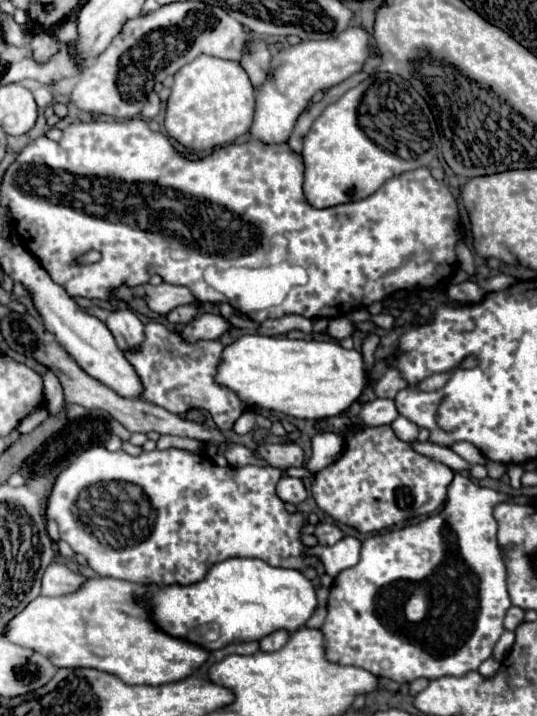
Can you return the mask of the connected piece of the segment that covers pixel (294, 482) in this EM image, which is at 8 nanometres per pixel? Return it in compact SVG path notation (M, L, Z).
M282 476L278 486L276 486L276 496L282 502L292 502L292 504L300 504L306 498L306 488L302 484L300 478L290 478L290 476Z

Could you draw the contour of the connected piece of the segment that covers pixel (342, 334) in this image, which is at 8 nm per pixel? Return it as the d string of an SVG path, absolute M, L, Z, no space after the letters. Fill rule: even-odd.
M332 318L328 324L328 334L336 340L342 340L354 332L354 324L346 318Z

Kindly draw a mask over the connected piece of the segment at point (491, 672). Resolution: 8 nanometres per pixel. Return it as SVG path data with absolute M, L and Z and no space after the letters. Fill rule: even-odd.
M488 658L486 662L482 662L482 664L480 664L478 672L480 672L484 678L492 678L492 676L496 676L498 668L500 668L500 662L496 662L494 658Z

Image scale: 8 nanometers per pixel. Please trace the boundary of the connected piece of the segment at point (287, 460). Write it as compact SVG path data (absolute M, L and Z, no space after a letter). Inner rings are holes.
M264 442L254 450L256 456L260 456L264 462L268 462L274 468L286 470L290 466L304 466L304 452L298 444L276 444L276 442Z

